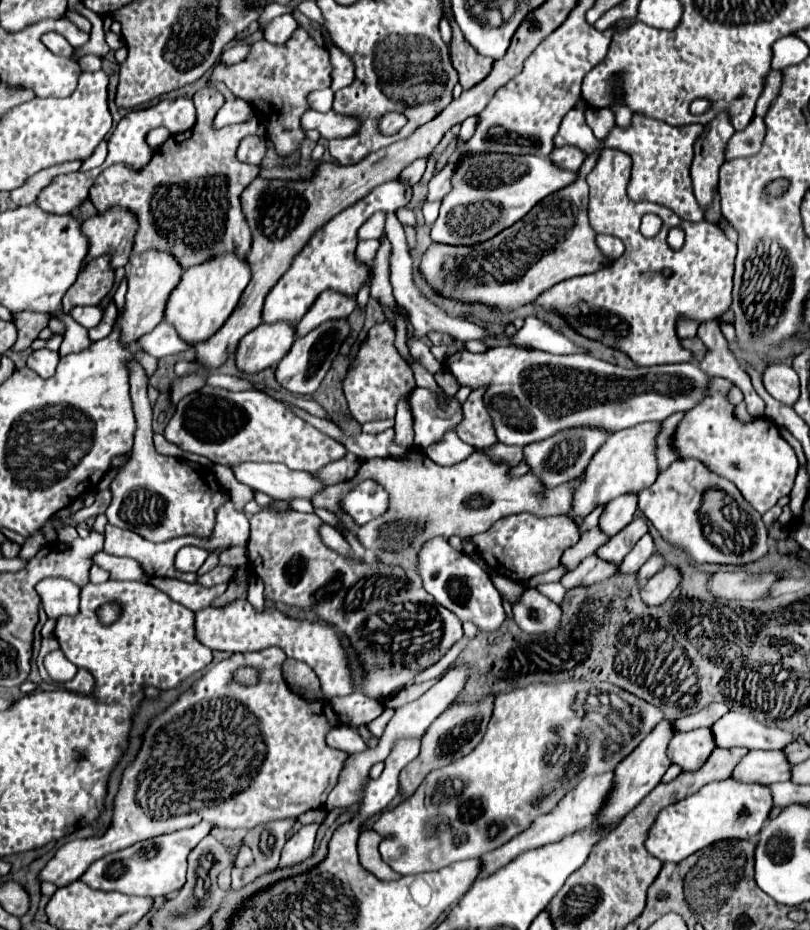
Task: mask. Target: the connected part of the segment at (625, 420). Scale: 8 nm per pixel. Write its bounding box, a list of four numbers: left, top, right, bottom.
[446,345,710,447]

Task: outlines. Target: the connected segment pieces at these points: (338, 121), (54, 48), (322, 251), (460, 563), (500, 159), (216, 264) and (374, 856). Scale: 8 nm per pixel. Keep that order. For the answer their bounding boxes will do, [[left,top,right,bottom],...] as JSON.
[[302,111,360,139],[42,33,72,57],[262,181,412,325],[418,539,504,631],[432,155,578,245],[164,253,252,345],[358,829,402,881]]

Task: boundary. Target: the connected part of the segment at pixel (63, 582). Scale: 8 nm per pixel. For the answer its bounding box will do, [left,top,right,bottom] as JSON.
[36,579,80,619]

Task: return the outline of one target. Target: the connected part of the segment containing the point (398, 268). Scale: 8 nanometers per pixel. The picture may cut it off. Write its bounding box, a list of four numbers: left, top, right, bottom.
[386,213,486,341]

